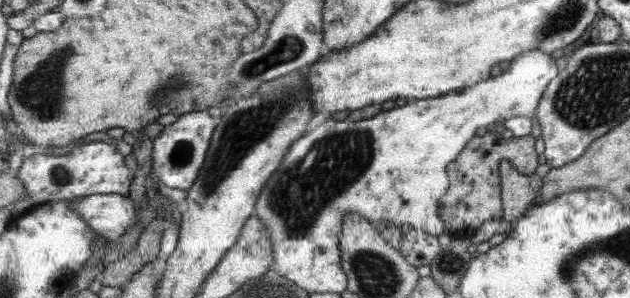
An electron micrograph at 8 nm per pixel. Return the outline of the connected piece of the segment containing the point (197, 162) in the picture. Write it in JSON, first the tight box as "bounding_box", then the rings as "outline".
{"bounding_box":[152,111,217,190],"outline":[[[191,111],[178,116],[175,123],[163,126],[163,130],[152,141],[152,176],[167,188],[187,190],[194,184],[206,159],[211,137],[217,127],[216,117],[211,111]]]}

